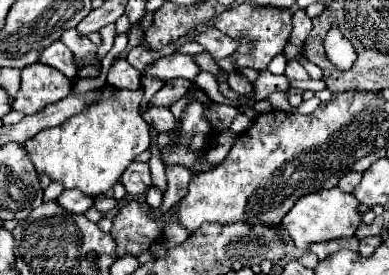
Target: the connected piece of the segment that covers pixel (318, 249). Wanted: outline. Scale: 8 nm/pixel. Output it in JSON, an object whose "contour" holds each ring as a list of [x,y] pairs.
{"contour":[[[336,239],[336,241],[326,241],[326,243],[314,243],[312,247],[310,247],[310,251],[312,253],[316,253],[318,255],[318,259],[326,259],[332,251],[336,251],[336,249],[340,249],[340,247],[348,247],[348,249],[356,249],[356,241],[352,239]]]}

